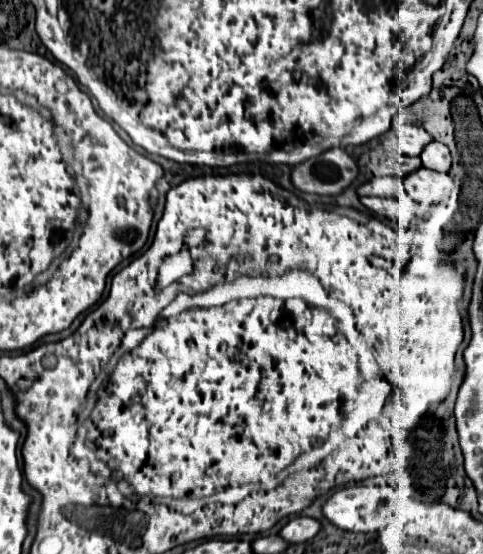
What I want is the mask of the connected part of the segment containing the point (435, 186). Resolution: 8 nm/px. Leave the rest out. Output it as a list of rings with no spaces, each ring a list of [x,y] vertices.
[[[423,166],[411,172],[409,176],[405,176],[403,182],[405,182],[407,194],[415,202],[429,202],[429,204],[445,200],[453,188],[453,180],[449,174],[435,172]]]

